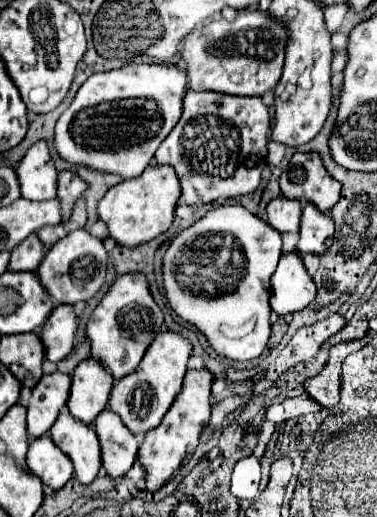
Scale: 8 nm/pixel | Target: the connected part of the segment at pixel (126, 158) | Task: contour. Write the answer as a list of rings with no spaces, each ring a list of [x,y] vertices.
[[[128,63],[120,69],[114,69],[114,71],[108,71],[108,73],[96,73],[92,75],[90,79],[86,79],[86,83],[78,89],[72,105],[60,115],[58,123],[56,123],[56,149],[58,149],[58,155],[74,165],[86,165],[90,169],[98,169],[98,171],[104,171],[104,173],[116,173],[120,175],[122,179],[130,179],[130,177],[138,177],[152,161],[156,149],[160,147],[160,143],[168,137],[168,133],[176,127],[176,123],[180,121],[180,113],[182,113],[182,99],[184,99],[184,93],[188,91],[188,75],[186,75],[186,69],[178,69],[176,65],[154,65],[154,63],[144,63],[144,65],[138,65],[138,63]]]

